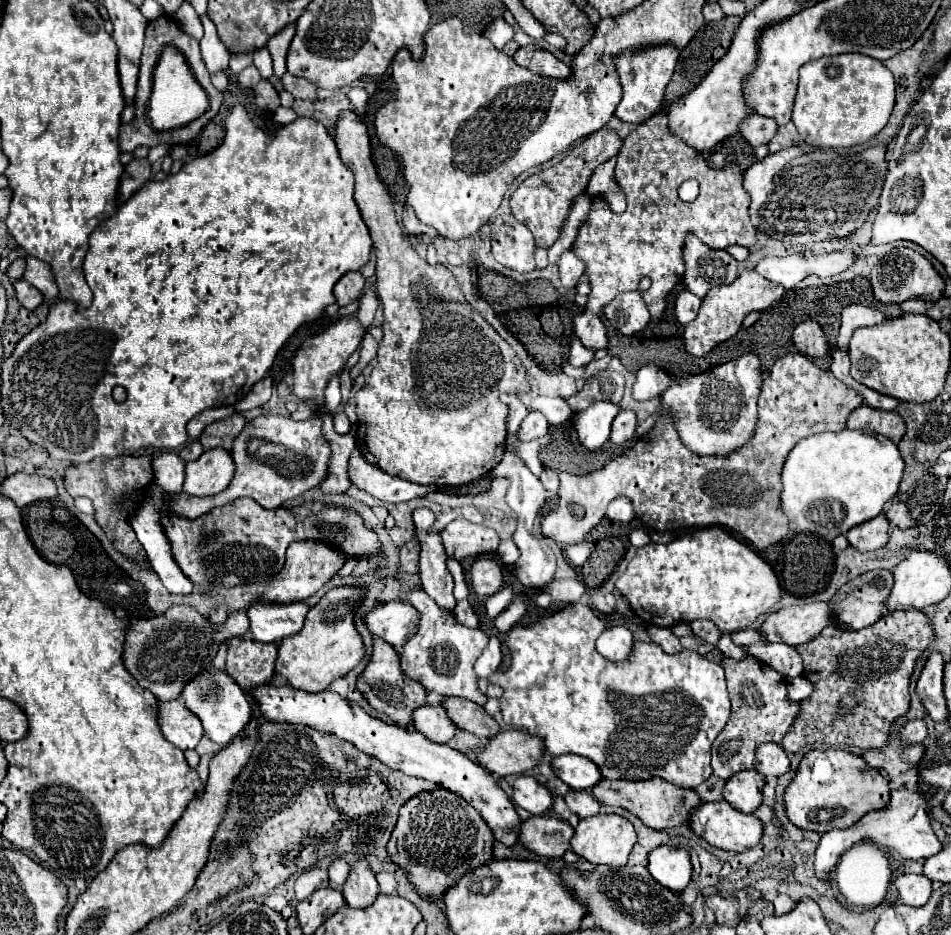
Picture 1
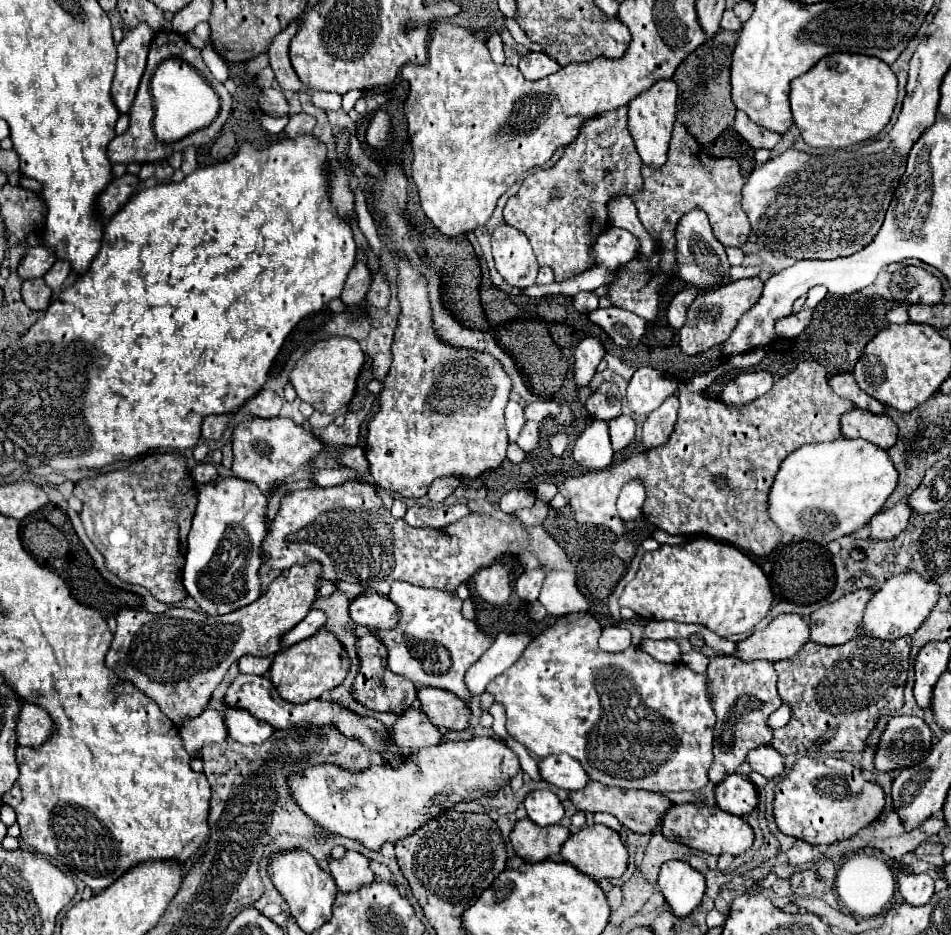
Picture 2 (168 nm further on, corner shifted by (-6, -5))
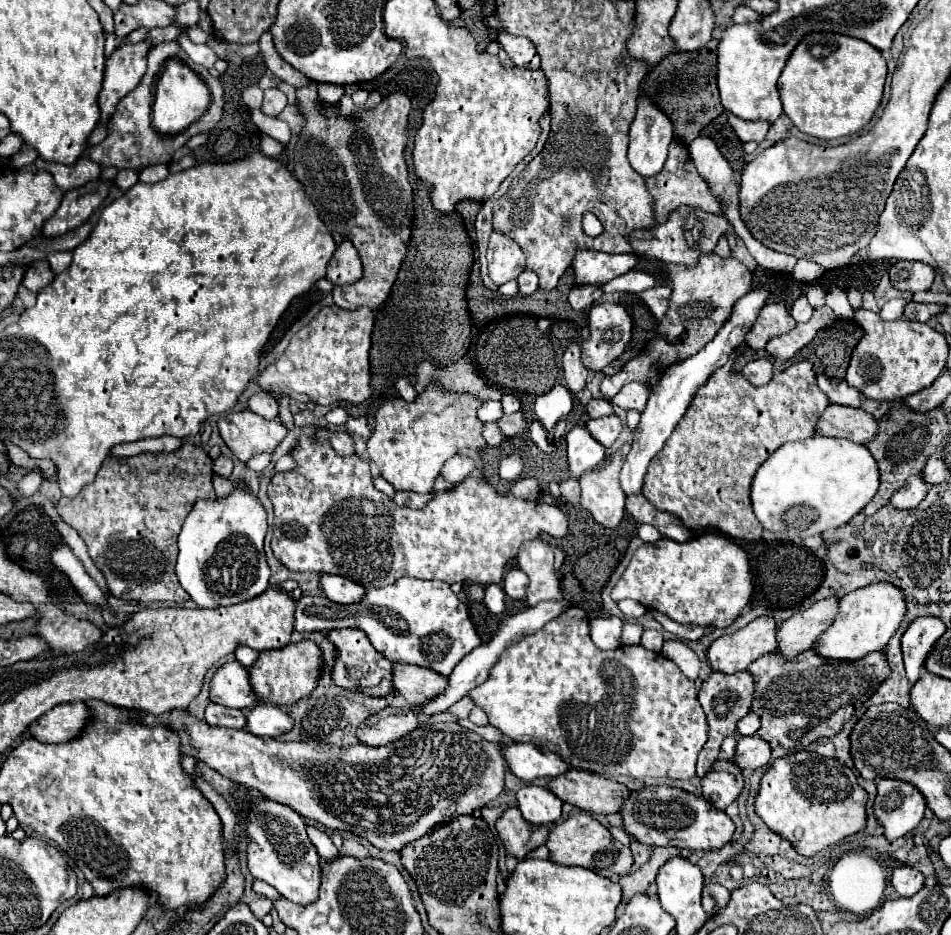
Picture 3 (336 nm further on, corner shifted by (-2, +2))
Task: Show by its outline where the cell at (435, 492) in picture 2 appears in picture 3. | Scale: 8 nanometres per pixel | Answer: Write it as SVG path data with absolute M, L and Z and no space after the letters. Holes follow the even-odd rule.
M458 454L456 458L450 458L444 466L442 466L442 478L450 484L458 484L462 482L470 472L474 470L474 462L462 454Z

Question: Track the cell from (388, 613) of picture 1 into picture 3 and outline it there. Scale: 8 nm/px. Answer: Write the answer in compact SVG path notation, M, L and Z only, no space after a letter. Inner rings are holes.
M324 574L320 578L320 584L322 584L326 598L330 598L336 604L356 604L366 594L366 590L360 584L344 578L344 576Z

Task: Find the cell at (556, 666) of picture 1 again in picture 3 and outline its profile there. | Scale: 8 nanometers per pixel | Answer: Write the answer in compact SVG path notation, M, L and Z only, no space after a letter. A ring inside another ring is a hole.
M570 606L570 608L564 610L564 614L560 614L552 622L548 622L548 626L544 626L536 634L530 634L528 638L524 638L516 646L510 646L500 656L496 666L492 668L490 678L470 692L476 706L480 706L488 714L490 724L494 728L502 730L502 734L508 736L510 740L524 742L524 744L530 742L530 744L536 744L536 746L544 746L548 750L556 750L556 754L566 758L566 762L570 762L572 768L578 768L578 770L584 770L584 772L606 774L608 778L614 778L618 774L632 776L632 778L672 778L672 780L690 780L690 778L694 778L696 776L696 758L698 758L698 754L700 754L700 750L702 750L702 746L706 744L706 738L708 738L708 724L706 724L706 716L700 708L700 702L696 698L694 682L688 680L672 660L668 660L666 656L662 656L658 652L650 652L640 644L620 646L616 650L596 648L594 642L590 640L588 622L590 622L588 614L582 608Z

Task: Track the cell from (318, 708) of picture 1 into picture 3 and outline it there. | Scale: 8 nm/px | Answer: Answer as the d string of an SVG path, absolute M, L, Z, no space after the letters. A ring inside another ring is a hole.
M226 662L218 668L210 682L210 700L226 708L254 708L260 704L260 698L254 694L248 670L240 662Z

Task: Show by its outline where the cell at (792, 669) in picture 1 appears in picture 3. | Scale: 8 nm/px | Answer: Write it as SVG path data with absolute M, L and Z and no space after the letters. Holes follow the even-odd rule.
M626 624L624 630L622 630L622 642L624 644L640 644L642 632L644 632L644 626L640 626L640 624Z

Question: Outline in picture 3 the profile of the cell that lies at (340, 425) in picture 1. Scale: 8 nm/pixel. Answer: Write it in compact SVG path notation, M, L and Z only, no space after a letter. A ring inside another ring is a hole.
M334 408L334 410L330 410L328 414L326 414L326 422L328 424L336 424L336 426L340 426L340 424L344 424L348 420L348 414L346 414L346 410L344 408Z

